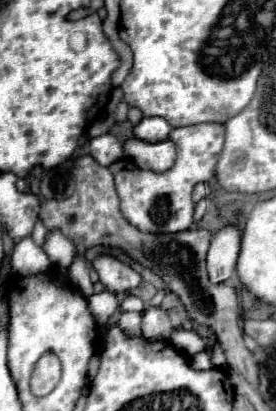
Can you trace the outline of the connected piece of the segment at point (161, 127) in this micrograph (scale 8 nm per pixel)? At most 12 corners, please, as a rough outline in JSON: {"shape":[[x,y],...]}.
{"shape":[[159,116],[143,118],[135,136],[145,142],[163,142],[171,126]]}

